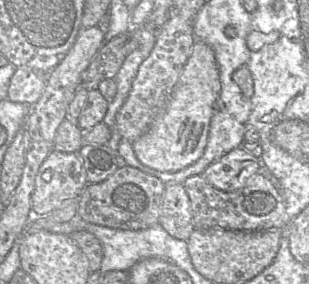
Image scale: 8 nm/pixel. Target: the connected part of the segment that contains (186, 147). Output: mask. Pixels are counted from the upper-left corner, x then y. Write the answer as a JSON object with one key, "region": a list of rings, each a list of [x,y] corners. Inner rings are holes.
{"region":[[[196,40],[170,98],[150,128],[134,140],[133,150],[145,166],[160,172],[176,172],[193,164],[203,154],[221,83],[213,49]]]}

